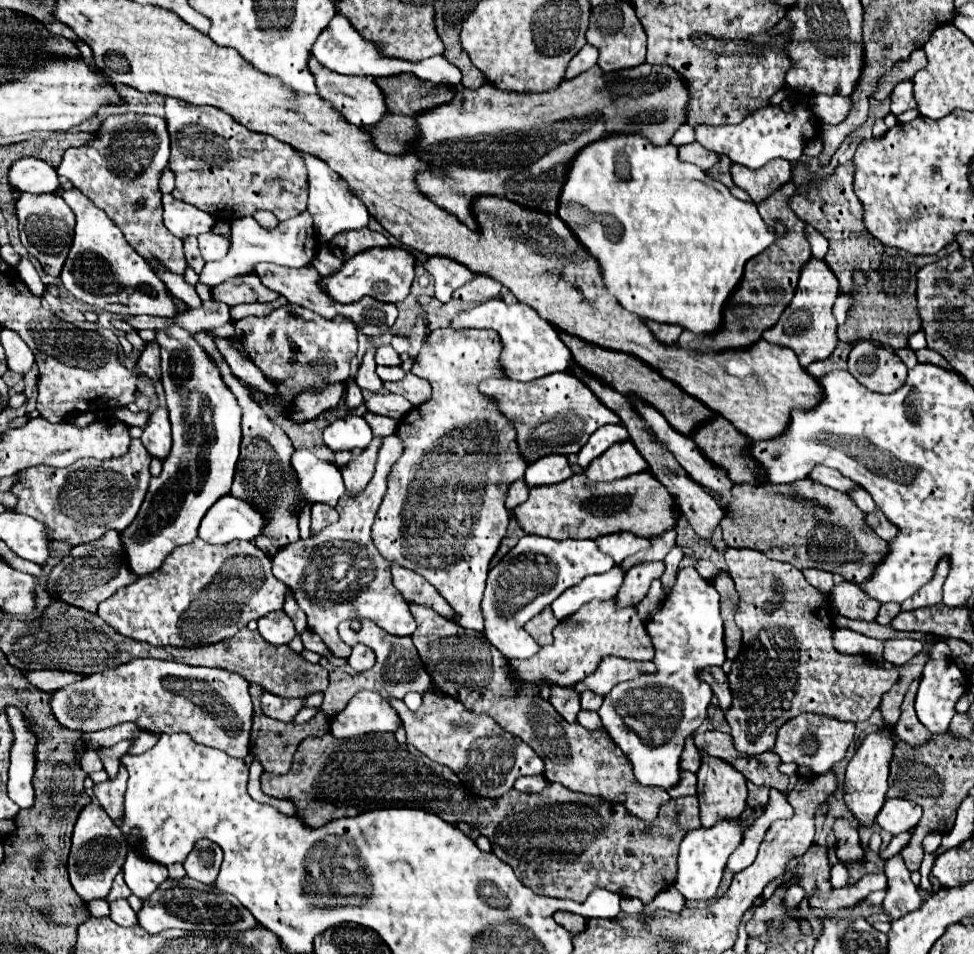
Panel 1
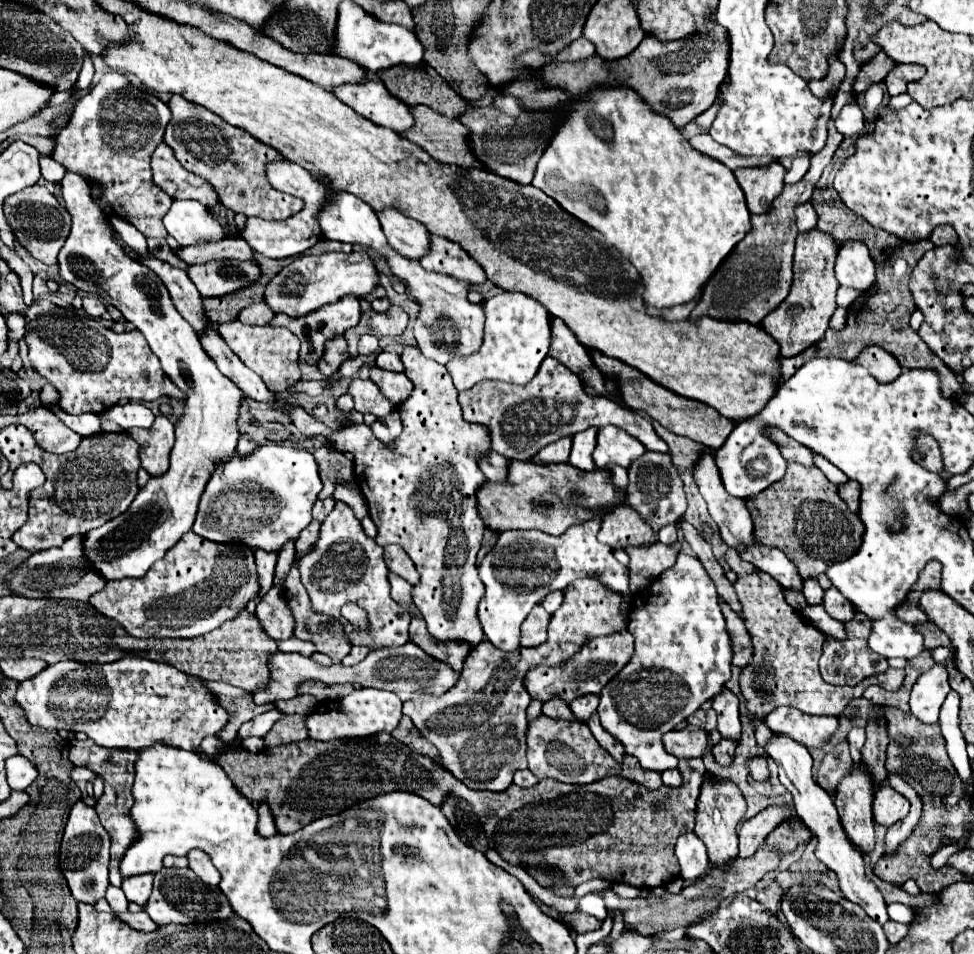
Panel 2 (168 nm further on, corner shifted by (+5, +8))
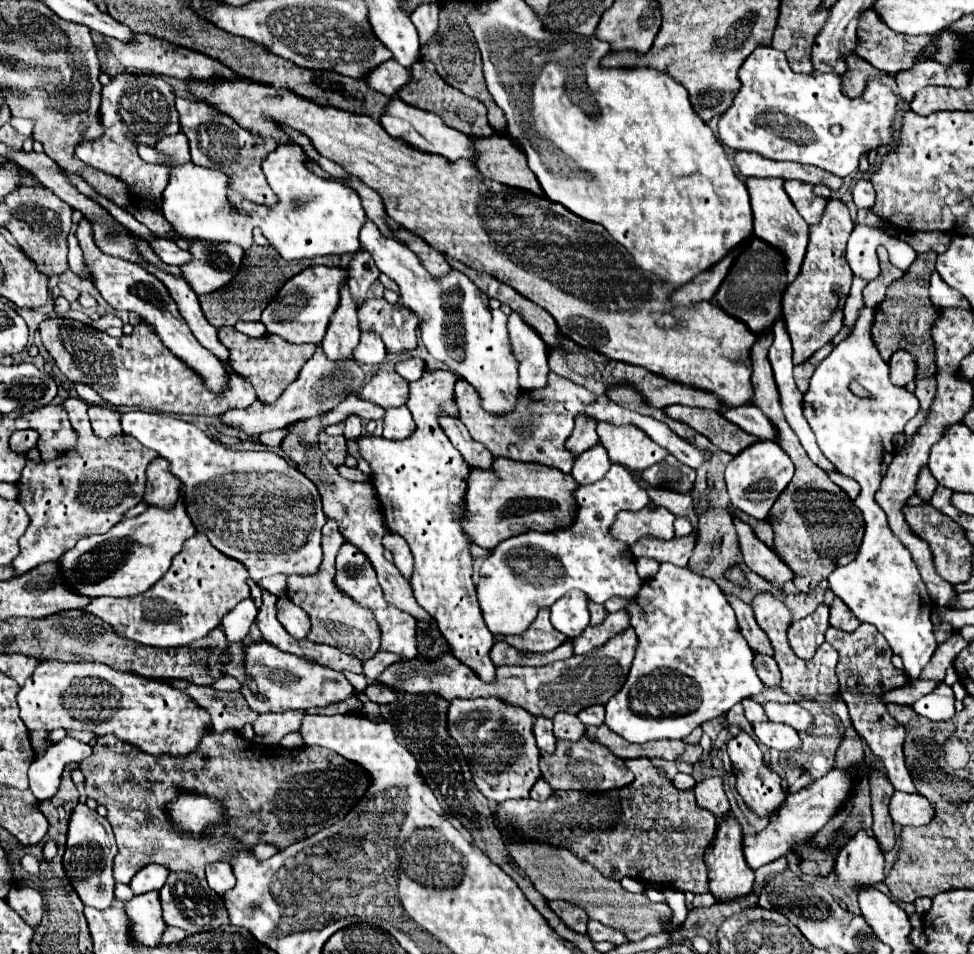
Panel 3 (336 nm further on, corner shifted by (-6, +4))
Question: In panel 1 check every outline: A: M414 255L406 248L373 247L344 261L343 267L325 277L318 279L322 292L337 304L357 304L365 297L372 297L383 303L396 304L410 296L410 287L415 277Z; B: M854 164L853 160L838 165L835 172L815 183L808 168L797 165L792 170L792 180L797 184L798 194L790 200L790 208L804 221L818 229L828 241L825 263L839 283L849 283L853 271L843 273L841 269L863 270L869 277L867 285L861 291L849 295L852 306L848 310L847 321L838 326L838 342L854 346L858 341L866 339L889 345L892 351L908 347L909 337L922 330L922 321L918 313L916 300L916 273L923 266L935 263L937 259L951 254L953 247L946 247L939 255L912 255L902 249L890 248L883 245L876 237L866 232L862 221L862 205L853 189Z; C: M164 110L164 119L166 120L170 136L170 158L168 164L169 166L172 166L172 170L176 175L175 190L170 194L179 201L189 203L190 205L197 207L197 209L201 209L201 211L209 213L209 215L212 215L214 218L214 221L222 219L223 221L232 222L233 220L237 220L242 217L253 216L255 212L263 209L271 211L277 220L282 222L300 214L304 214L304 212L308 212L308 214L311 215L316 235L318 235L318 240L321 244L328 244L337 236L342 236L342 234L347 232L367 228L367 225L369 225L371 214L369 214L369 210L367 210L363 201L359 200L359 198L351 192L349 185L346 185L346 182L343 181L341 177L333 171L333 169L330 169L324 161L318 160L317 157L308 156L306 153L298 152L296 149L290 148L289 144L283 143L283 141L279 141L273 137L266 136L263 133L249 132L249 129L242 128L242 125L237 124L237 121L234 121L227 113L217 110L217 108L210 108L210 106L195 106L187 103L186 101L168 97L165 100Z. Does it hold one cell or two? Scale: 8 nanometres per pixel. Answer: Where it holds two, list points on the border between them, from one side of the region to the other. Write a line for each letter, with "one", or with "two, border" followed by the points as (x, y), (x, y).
A: one
B: one
C: two, border (298, 152), (303, 159), (307, 172), (306, 211)

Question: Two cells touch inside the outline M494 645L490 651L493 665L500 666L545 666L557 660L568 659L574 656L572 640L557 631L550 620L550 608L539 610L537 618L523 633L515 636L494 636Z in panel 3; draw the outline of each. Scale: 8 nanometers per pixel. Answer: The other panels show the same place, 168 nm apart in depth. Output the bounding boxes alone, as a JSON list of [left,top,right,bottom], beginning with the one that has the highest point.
[[494,608,568,653],[490,640,574,666]]

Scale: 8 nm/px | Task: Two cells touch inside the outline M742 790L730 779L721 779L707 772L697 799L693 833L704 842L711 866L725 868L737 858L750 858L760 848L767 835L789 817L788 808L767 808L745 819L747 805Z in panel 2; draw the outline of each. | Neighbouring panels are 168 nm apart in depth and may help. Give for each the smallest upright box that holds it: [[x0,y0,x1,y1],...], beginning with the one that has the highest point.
[[693,772,747,868],[737,807,789,858]]

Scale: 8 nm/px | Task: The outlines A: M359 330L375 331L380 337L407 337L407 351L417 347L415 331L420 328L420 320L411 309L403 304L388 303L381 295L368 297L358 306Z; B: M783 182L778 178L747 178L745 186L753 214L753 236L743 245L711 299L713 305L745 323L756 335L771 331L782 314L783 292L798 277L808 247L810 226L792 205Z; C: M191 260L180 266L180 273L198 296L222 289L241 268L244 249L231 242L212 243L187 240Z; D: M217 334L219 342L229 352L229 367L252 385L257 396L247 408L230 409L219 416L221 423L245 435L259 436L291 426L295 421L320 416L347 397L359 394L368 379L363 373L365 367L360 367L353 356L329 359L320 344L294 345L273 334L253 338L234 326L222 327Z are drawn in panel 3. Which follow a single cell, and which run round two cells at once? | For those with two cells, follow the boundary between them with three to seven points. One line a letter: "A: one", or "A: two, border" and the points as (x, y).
A: one
B: two, border (753, 236), (757, 236), (771, 244), (784, 258), (786, 281), (788, 283)
C: one
D: two, border (316, 346), (312, 355), (301, 366), (298, 376), (276, 399), (270, 403), (257, 400)

